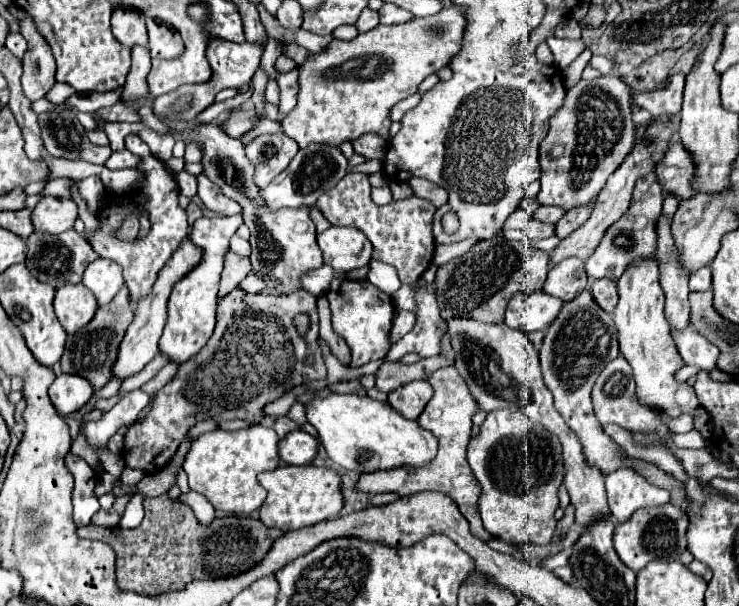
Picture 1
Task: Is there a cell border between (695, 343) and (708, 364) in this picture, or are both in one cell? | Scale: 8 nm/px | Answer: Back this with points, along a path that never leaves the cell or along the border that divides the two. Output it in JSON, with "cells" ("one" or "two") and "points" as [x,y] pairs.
{"cells":"one","points":[[704,354]]}

